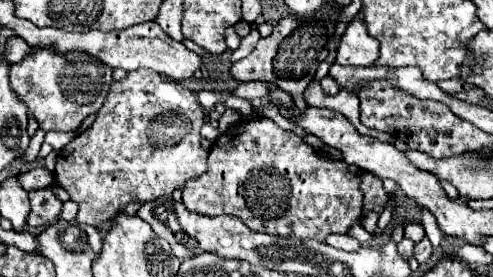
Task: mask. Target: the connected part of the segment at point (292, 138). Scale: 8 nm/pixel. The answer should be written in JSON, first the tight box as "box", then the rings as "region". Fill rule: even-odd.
{"box":[182,117,364,241],"region":[[[258,117],[240,121],[222,133],[208,155],[208,169],[204,175],[188,181],[182,189],[184,205],[198,215],[236,215],[252,231],[262,231],[278,237],[302,237],[324,241],[332,233],[348,233],[348,229],[362,219],[364,195],[360,191],[360,169],[340,159],[326,159],[318,155],[294,131],[280,129],[272,119]]]}

